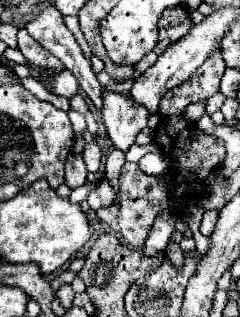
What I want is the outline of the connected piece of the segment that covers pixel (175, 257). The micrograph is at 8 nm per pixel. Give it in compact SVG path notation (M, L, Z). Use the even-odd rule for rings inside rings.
M174 232L172 242L168 244L168 250L166 250L168 260L170 260L176 268L182 268L182 266L184 266L184 254L182 254L182 250L180 250L180 246L178 246L180 240L182 240L182 234L180 234L180 232Z

